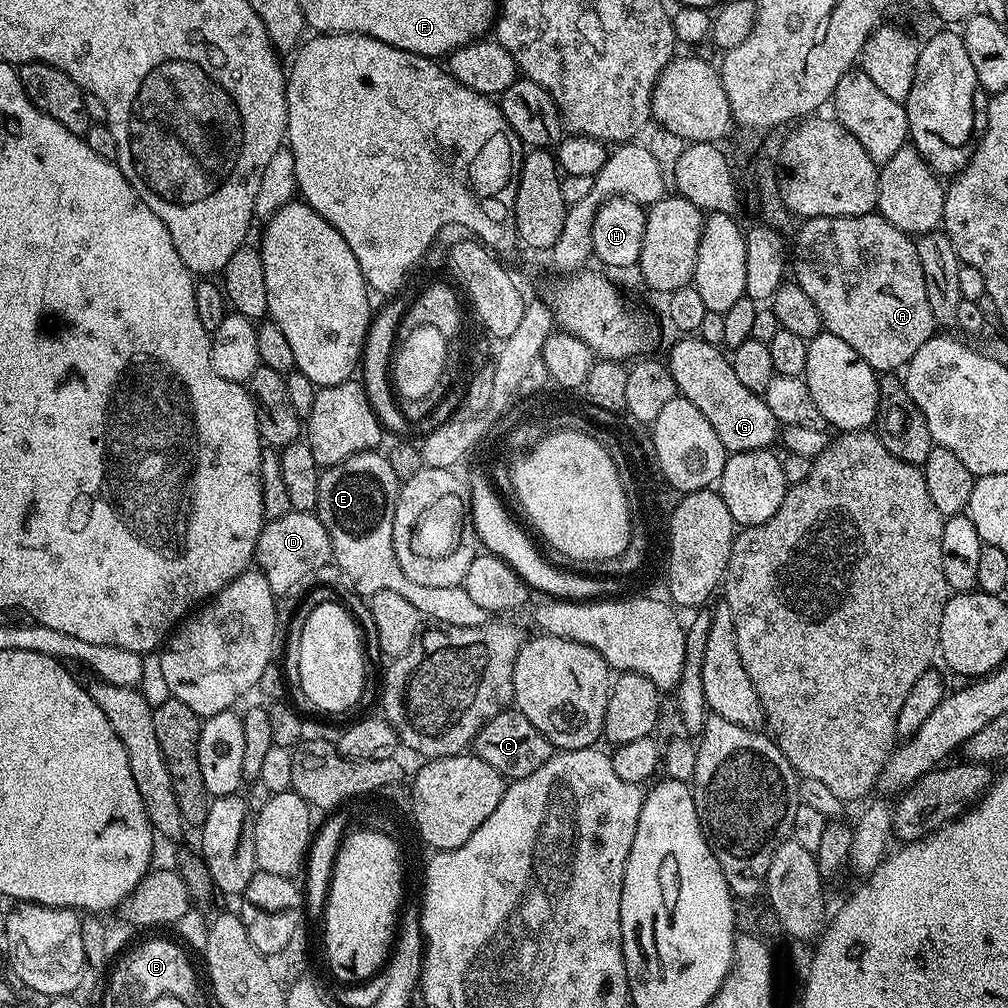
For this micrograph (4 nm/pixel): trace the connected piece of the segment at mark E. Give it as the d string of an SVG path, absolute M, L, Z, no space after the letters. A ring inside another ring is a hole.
M379 451L354 454L334 466L323 469L318 478L317 504L315 514L326 526L326 534L330 534L332 543L332 560L340 567L342 575L346 576L355 592L371 598L382 590L391 590L410 602L425 621L450 626L482 626L489 623L490 614L478 602L470 599L463 586L458 588L439 588L438 586L421 586L411 581L398 566L398 558L394 554L394 510L396 495L400 493L401 481L397 480L394 470L390 470L387 455Z

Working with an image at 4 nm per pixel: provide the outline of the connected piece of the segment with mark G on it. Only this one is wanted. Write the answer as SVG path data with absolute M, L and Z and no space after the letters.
M680 338L666 355L666 363L670 374L674 374L677 393L702 410L729 454L771 449L775 440L777 443L778 421L770 414L770 406L766 406L761 393L742 386L734 375L731 359L717 345L699 338Z

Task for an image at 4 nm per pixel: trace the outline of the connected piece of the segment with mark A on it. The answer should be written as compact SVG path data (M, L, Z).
M875 211L861 216L810 216L801 224L796 232L794 283L818 306L823 331L842 338L878 374L903 369L938 328L926 298L916 240Z

